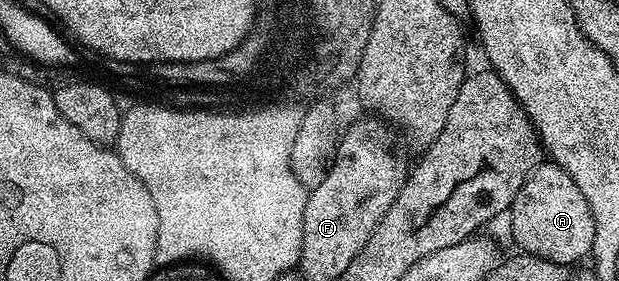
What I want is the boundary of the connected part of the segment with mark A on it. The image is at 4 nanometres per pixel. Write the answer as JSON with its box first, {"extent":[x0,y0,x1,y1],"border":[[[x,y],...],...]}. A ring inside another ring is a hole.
{"extent":[511,161,595,265],"border":[[[542,161],[523,181],[511,208],[513,239],[526,255],[573,265],[593,250],[595,217],[572,177],[552,161]]]}

